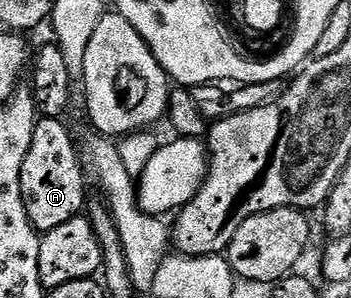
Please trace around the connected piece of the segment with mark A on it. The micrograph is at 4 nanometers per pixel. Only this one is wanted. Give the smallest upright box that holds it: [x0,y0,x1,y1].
[20,117,88,235]

